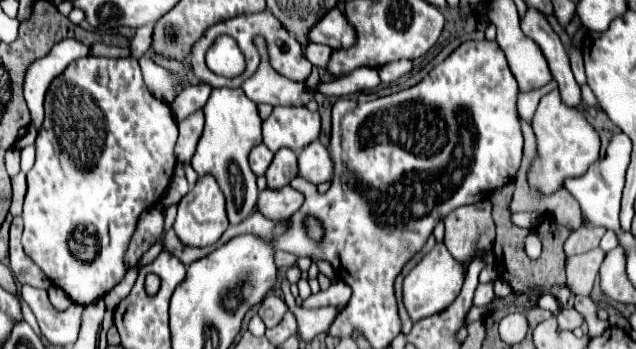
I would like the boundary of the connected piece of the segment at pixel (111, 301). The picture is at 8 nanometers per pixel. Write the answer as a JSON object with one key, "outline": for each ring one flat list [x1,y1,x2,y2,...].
{"outline":[[130,267,130,269,128,269,128,275,124,277,124,283,118,283,108,295,104,295,104,303,106,303,106,309,108,309,108,311,114,311,116,305,118,305,122,299,126,299,126,295,128,295,128,293,132,291,132,287,134,287,136,277,138,277,136,267]]}

